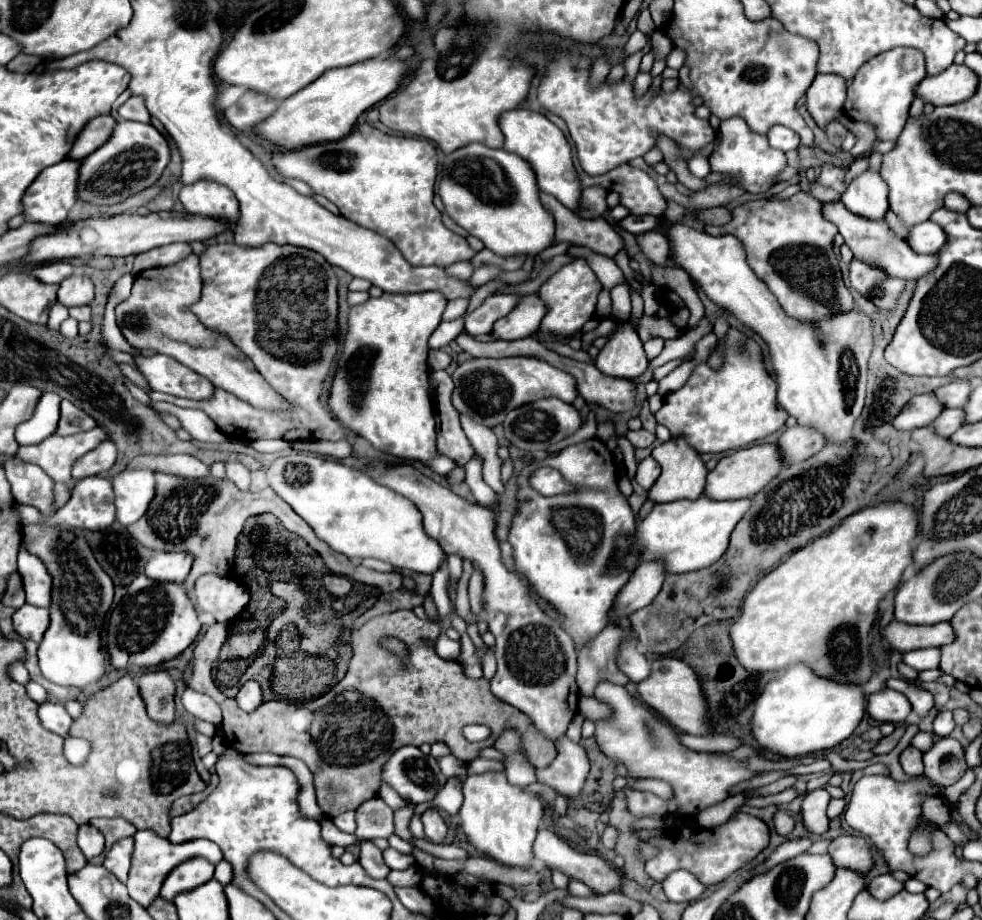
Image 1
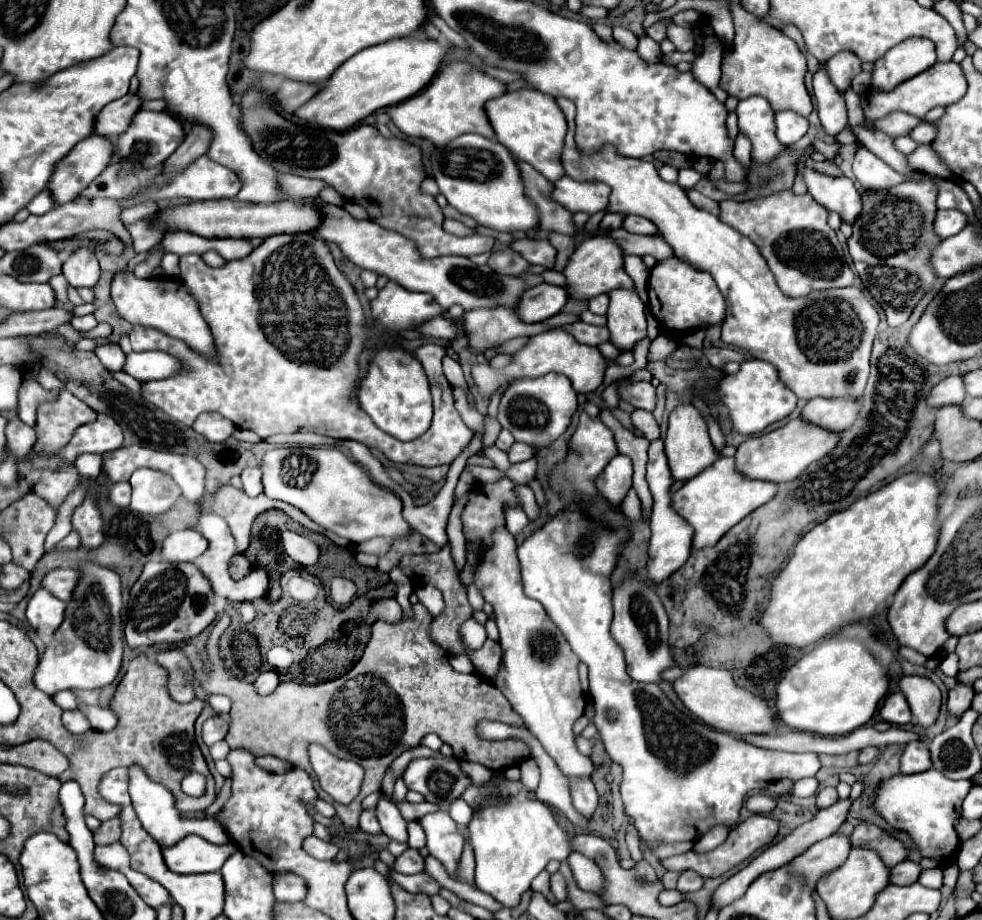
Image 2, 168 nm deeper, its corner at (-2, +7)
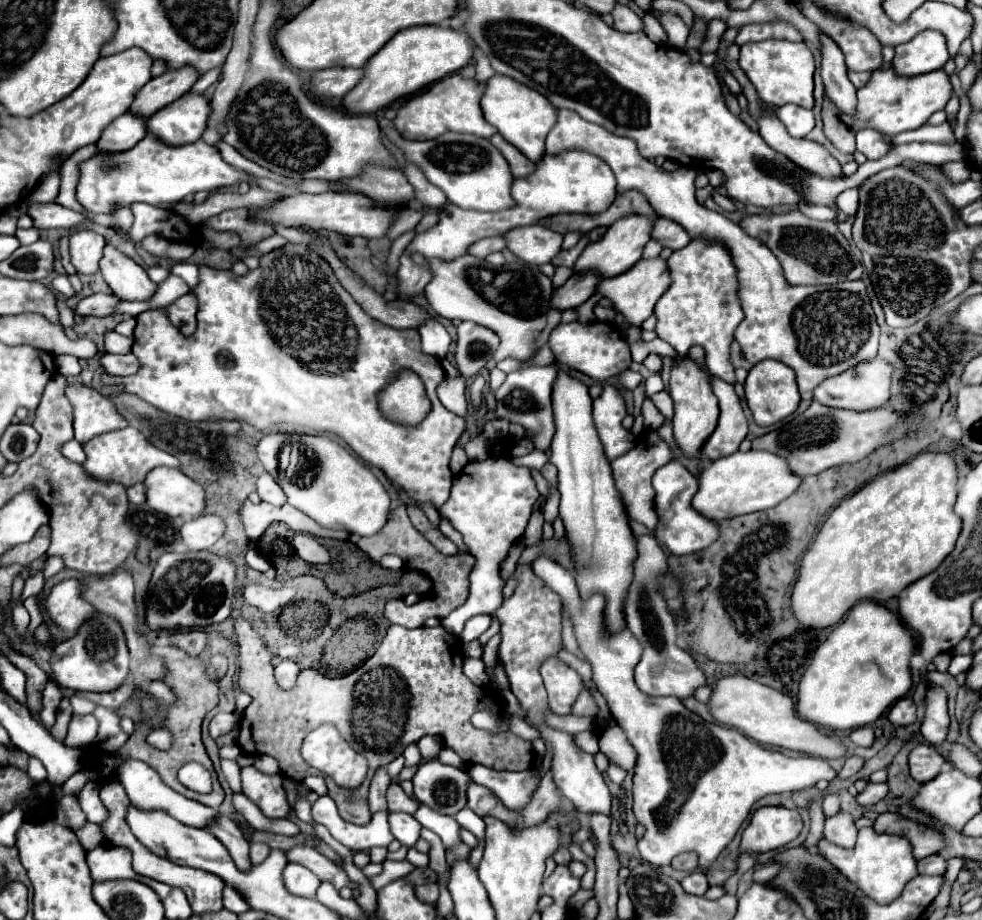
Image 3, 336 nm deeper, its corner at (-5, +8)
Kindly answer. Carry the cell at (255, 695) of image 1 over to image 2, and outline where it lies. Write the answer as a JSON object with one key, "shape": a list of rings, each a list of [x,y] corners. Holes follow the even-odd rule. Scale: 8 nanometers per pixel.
{"shape":[[[277,671],[261,673],[261,675],[255,679],[255,683],[253,683],[253,687],[255,687],[255,691],[257,691],[259,695],[269,695],[269,693],[273,693],[277,685],[279,685],[279,675],[277,675]]]}

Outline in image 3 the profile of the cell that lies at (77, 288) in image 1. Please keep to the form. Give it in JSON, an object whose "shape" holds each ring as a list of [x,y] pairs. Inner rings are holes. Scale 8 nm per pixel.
{"shape":[[[74,230],[70,236],[70,256],[78,274],[96,274],[106,240],[92,230]]]}

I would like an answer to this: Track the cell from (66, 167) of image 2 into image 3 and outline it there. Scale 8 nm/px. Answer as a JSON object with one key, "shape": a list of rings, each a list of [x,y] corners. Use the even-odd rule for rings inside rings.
{"shape":[[[126,112],[118,116],[106,128],[106,132],[102,132],[98,140],[98,150],[106,148],[106,152],[108,150],[124,152],[126,148],[132,148],[134,144],[138,144],[138,140],[142,140],[146,134],[148,134],[148,118],[138,116],[134,112]]]}

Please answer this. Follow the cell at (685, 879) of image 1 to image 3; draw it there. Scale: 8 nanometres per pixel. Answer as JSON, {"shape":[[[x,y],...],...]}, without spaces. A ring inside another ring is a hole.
{"shape":[[[690,872],[684,880],[682,880],[682,888],[690,894],[696,894],[696,896],[704,896],[706,890],[708,890],[708,880],[706,880],[706,874],[704,872]]]}

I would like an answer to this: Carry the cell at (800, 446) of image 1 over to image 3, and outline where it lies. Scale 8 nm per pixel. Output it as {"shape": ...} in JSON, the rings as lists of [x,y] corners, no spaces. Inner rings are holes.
{"shape":[[[872,358],[862,364],[856,364],[832,378],[826,378],[818,388],[814,390],[814,400],[832,408],[854,408],[854,410],[866,410],[866,408],[878,408],[888,402],[890,398],[890,384],[892,384],[894,366],[888,360]]]}

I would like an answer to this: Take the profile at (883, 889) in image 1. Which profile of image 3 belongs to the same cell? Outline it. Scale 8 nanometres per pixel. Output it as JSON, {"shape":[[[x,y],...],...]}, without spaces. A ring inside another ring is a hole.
{"shape":[[[934,854],[934,856],[928,856],[924,860],[918,862],[918,872],[920,874],[934,874],[934,876],[942,876],[948,868],[948,860]]]}

